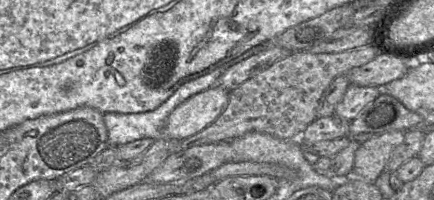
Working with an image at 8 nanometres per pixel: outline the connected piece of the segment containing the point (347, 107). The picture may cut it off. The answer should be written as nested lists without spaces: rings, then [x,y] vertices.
[[[348,86],[342,100],[336,105],[335,115],[348,122],[354,120],[365,106],[373,102],[380,94],[382,88],[374,86]]]

